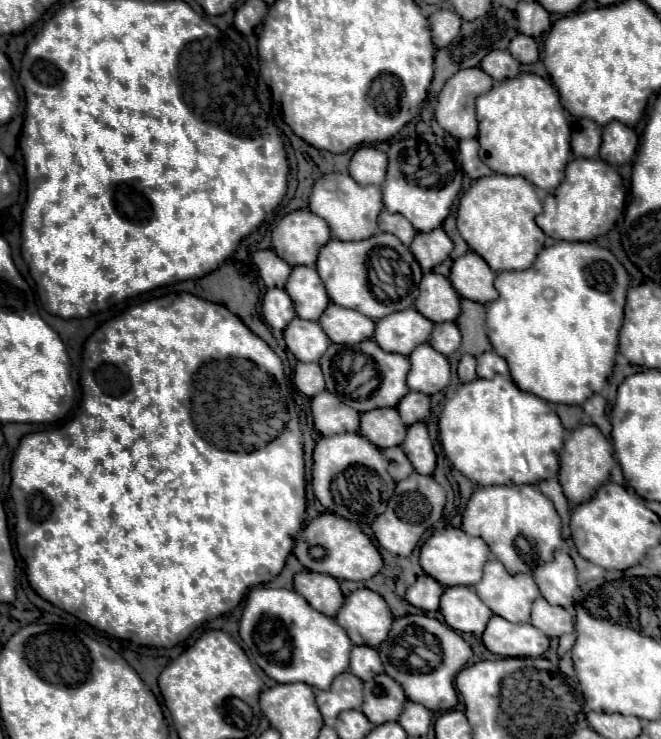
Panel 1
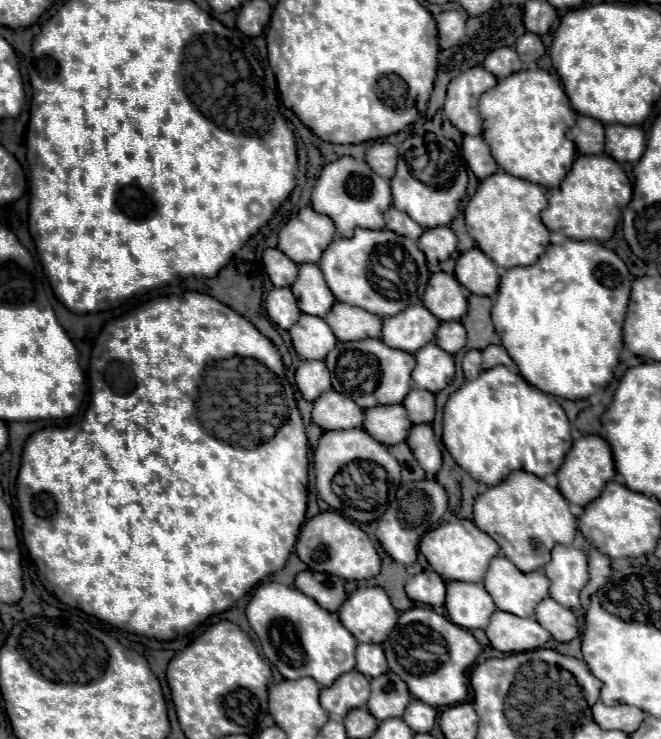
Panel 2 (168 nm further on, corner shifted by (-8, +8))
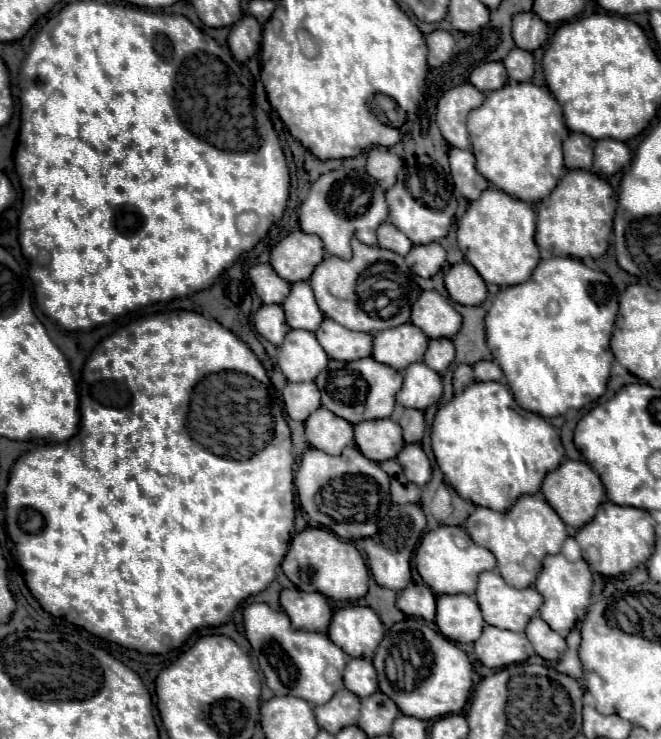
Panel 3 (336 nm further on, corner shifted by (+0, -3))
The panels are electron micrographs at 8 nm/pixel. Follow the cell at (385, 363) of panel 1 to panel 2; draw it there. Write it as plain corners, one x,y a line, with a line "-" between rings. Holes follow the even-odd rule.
378,338
362,340
362,352
374,356
380,364
380,384
370,394
370,398
374,400
374,406
400,404
412,388
410,372
416,366
414,356
402,350
394,350

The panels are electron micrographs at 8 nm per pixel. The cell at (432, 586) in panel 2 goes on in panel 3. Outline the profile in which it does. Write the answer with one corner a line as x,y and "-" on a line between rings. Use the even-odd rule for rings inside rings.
412,583
398,593
396,607
404,615
414,615
432,621
436,615
436,595
426,583

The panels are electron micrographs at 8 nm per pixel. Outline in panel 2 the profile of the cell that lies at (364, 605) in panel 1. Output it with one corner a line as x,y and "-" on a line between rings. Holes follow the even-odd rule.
378,586
354,590
340,606
338,616
358,642
372,644
382,644
398,620
388,594

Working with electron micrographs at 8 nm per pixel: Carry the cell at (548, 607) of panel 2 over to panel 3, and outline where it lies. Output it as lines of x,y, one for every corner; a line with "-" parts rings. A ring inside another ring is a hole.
532,617
526,627
526,637
534,645
534,651
546,661
558,661
566,651
566,639
558,631
550,629
550,625
542,617

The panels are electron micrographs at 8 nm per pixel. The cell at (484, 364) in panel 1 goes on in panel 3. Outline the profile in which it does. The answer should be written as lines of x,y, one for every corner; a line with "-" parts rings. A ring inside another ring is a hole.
478,361
474,365
474,377
476,381
504,381
504,373
496,361

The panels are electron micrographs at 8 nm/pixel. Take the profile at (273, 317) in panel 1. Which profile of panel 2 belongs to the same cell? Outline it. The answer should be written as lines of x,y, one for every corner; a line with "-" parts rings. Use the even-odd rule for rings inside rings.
272,288
266,296
266,312
270,320
284,330
290,330
302,314
290,288

